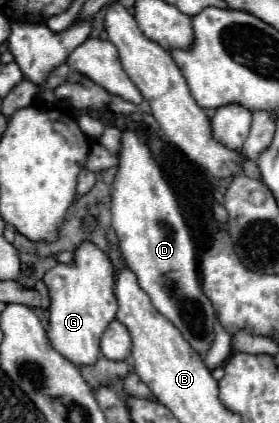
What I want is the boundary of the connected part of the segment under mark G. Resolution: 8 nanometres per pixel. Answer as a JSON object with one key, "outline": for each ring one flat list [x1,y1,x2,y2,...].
{"outline":[[84,240,74,250,74,260,70,264,56,264,42,280,50,294,48,338,52,346,72,364,94,364,100,354,100,336,118,310,114,294,116,268,112,260,94,242]]}

